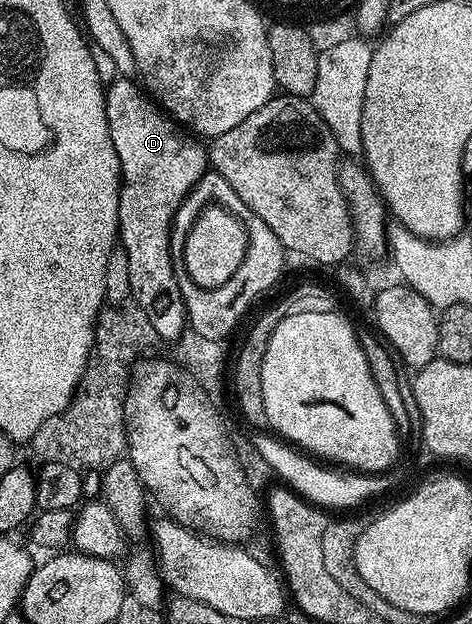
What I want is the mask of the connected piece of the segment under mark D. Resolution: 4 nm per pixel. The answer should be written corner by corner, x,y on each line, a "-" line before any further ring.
117,78
104,88
108,134
112,134
112,146
116,146
120,173
118,240
128,254
134,290
152,328
160,328
161,316
166,327
178,328
188,319
178,276
174,272
176,257
170,253
170,230
175,210
208,171
208,152
134,83
133,79

